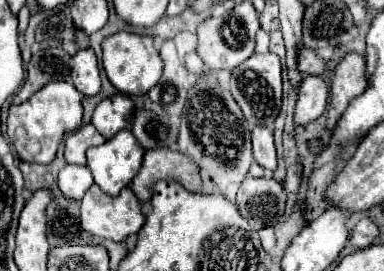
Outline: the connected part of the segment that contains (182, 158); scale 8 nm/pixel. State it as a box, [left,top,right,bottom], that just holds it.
[130,148,202,202]

